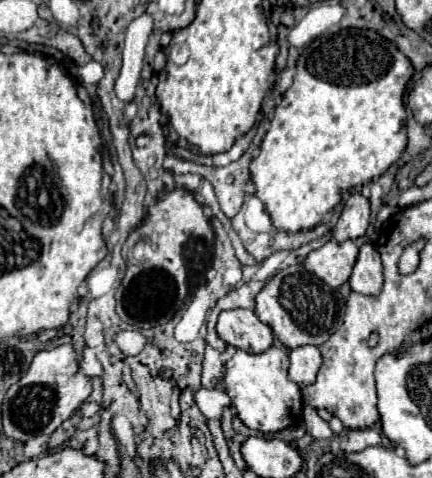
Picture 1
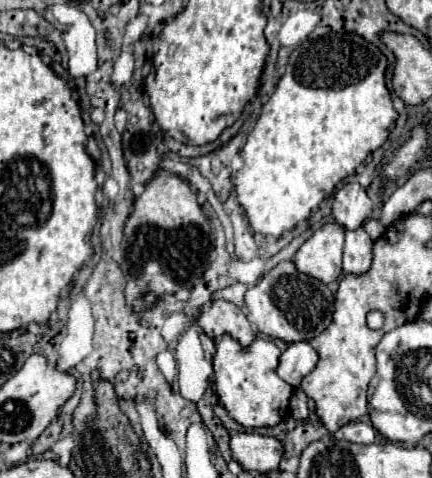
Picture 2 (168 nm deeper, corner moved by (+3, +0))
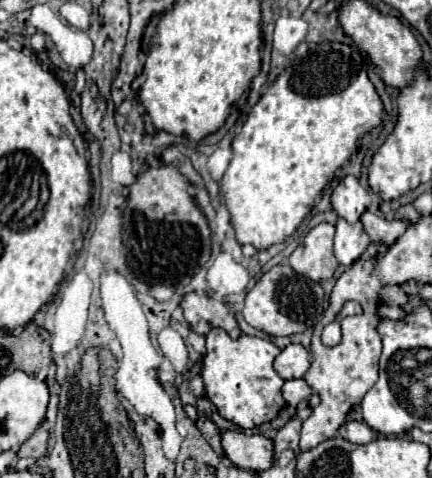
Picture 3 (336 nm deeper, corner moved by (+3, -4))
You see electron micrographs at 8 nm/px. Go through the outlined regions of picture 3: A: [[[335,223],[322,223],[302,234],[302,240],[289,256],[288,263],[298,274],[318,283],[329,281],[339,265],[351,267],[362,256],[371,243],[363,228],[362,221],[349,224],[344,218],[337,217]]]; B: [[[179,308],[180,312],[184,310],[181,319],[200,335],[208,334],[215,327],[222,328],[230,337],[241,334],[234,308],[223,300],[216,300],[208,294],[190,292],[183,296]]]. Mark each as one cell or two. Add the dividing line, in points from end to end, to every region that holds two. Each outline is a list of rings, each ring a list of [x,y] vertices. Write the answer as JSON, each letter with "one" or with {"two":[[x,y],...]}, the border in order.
{"A":{"two":[[335,223],[332,249],[339,264]]},"B":"one"}

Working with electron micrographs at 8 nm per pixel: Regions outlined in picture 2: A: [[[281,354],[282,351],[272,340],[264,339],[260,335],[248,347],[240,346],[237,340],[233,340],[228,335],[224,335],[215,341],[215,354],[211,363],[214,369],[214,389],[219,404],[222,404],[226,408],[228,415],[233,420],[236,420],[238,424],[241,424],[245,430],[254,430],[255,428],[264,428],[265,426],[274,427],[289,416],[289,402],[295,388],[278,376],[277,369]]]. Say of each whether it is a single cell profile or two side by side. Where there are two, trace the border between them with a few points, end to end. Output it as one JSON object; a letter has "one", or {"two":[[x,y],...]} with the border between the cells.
{"A":"one"}

